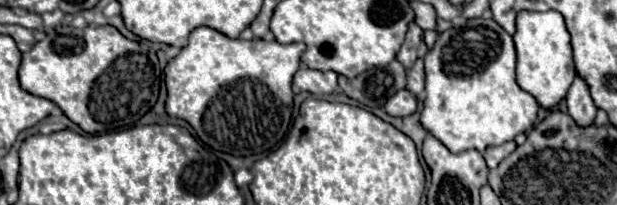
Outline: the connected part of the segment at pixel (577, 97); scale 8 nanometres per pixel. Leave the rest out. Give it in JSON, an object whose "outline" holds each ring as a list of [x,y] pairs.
{"outline":[[[576,75],[568,97],[566,97],[566,105],[568,105],[568,115],[576,121],[576,125],[580,127],[590,127],[594,123],[596,117],[596,107],[590,99],[588,87],[586,83],[582,83],[582,77]]]}

